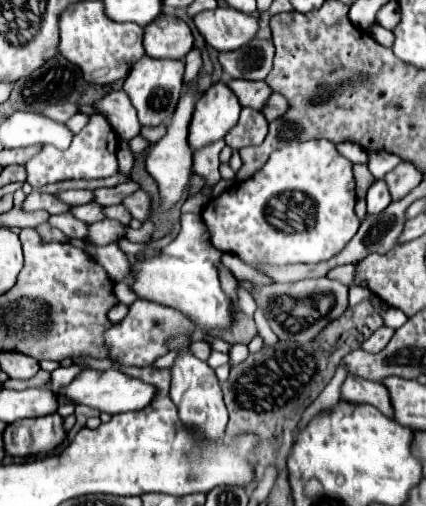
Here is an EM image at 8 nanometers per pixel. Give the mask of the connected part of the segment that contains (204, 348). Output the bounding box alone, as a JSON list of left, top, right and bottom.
[190,340,210,360]

